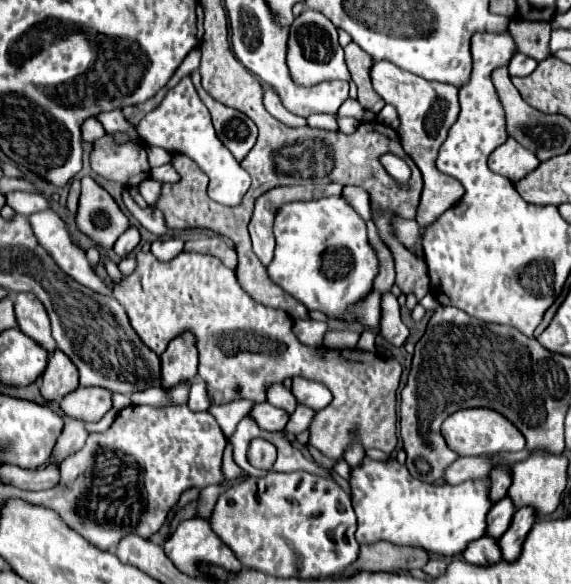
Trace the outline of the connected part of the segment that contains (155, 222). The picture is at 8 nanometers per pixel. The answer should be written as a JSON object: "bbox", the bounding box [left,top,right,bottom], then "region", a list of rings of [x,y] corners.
{"bbox":[123,193,169,235],"region":[[[123,193],[123,201],[125,201],[127,209],[135,215],[135,219],[137,219],[145,229],[149,229],[149,231],[155,233],[155,235],[167,235],[167,233],[169,233],[169,229],[167,229],[167,225],[165,225],[165,219],[163,219],[163,213],[161,213],[159,209],[155,209],[155,207],[147,207],[147,209],[137,207],[129,193]]]}

